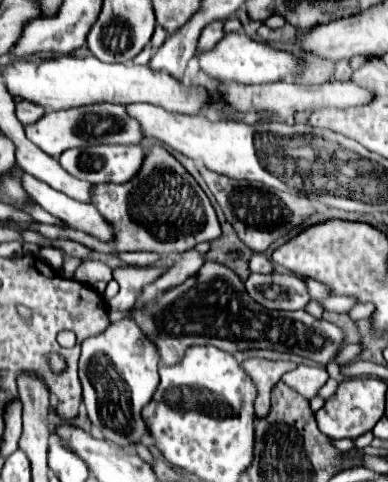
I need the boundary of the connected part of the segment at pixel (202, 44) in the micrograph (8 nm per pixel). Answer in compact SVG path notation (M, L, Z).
M222 20L208 24L208 26L202 30L202 34L200 34L200 40L198 40L198 52L210 50L222 36L224 36L224 32L222 32Z

